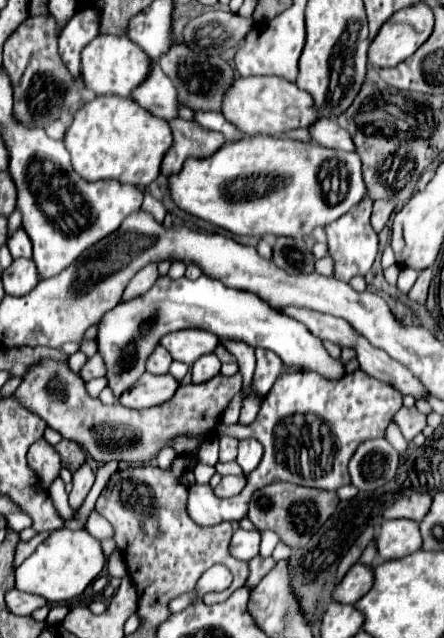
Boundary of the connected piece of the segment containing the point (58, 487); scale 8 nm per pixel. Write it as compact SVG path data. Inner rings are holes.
M60 475L52 481L48 493L50 493L50 497L52 497L52 501L54 501L54 505L56 505L56 509L58 509L58 513L60 513L62 517L72 517L72 515L74 515L74 511L70 511L68 493L66 493L66 489L64 489L64 481L60 479Z

